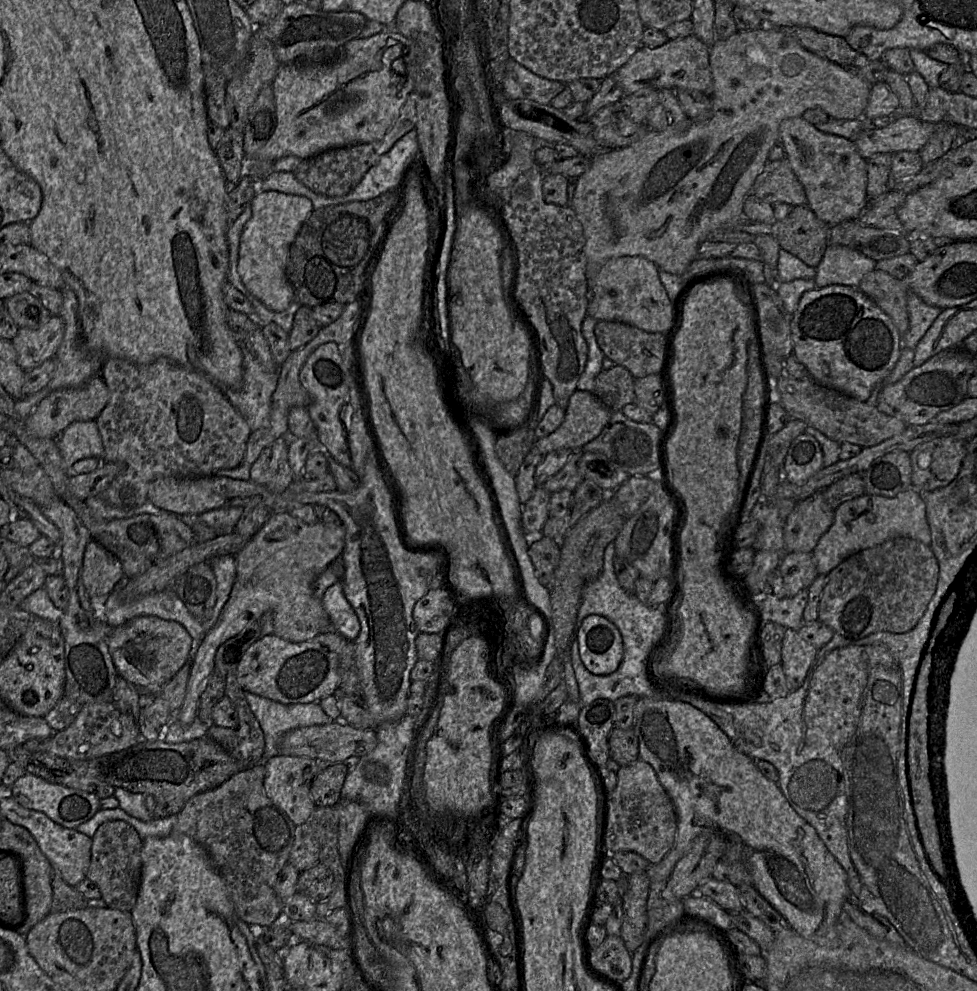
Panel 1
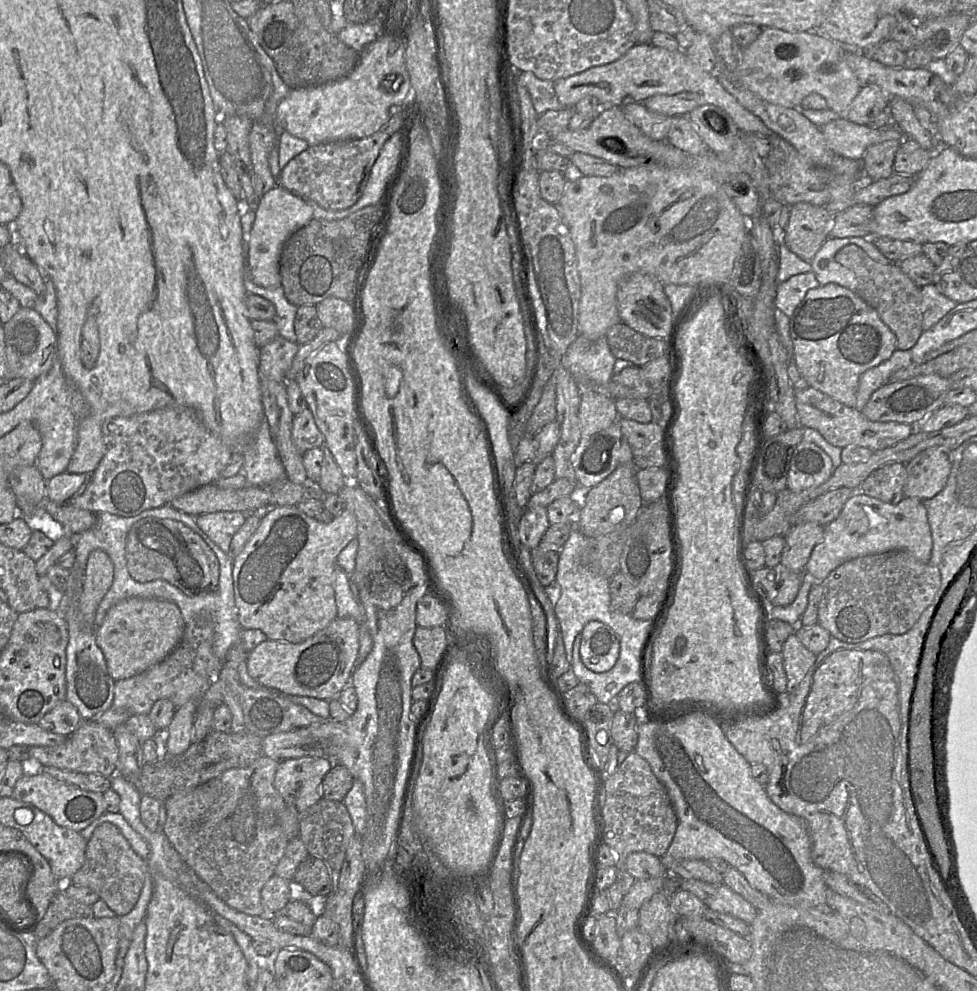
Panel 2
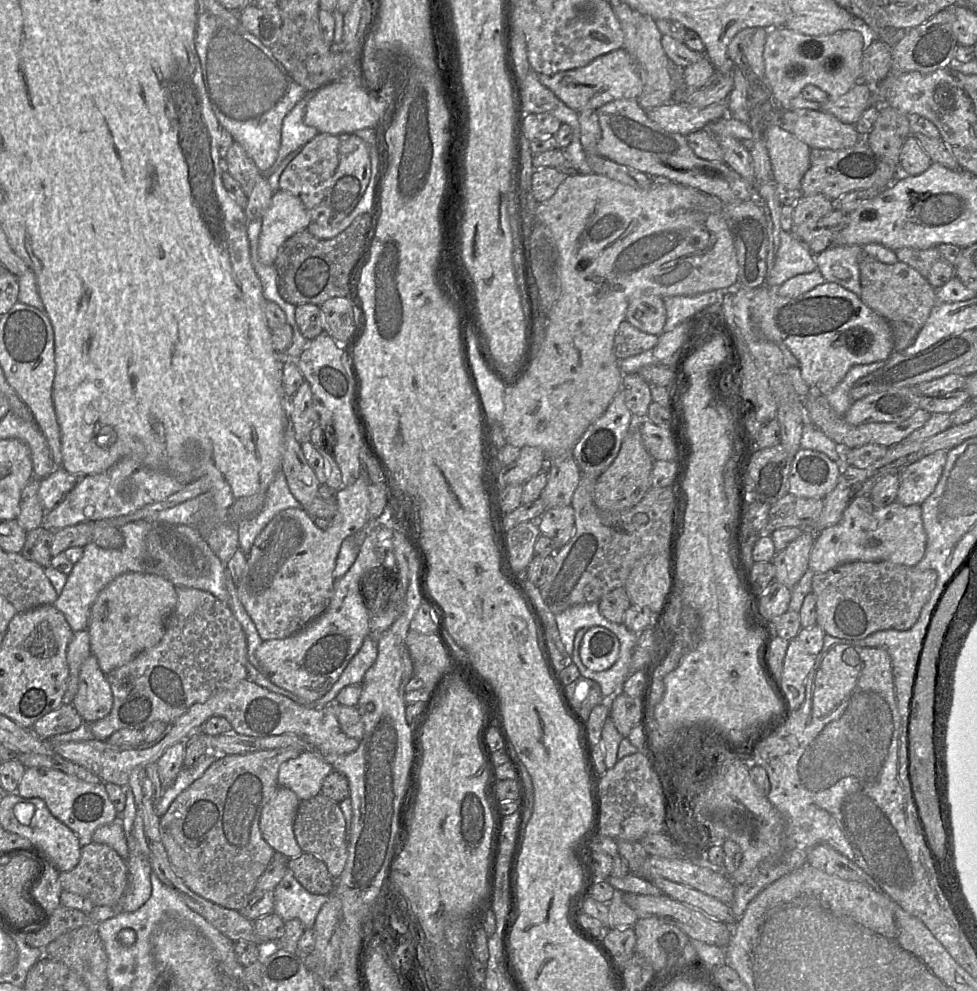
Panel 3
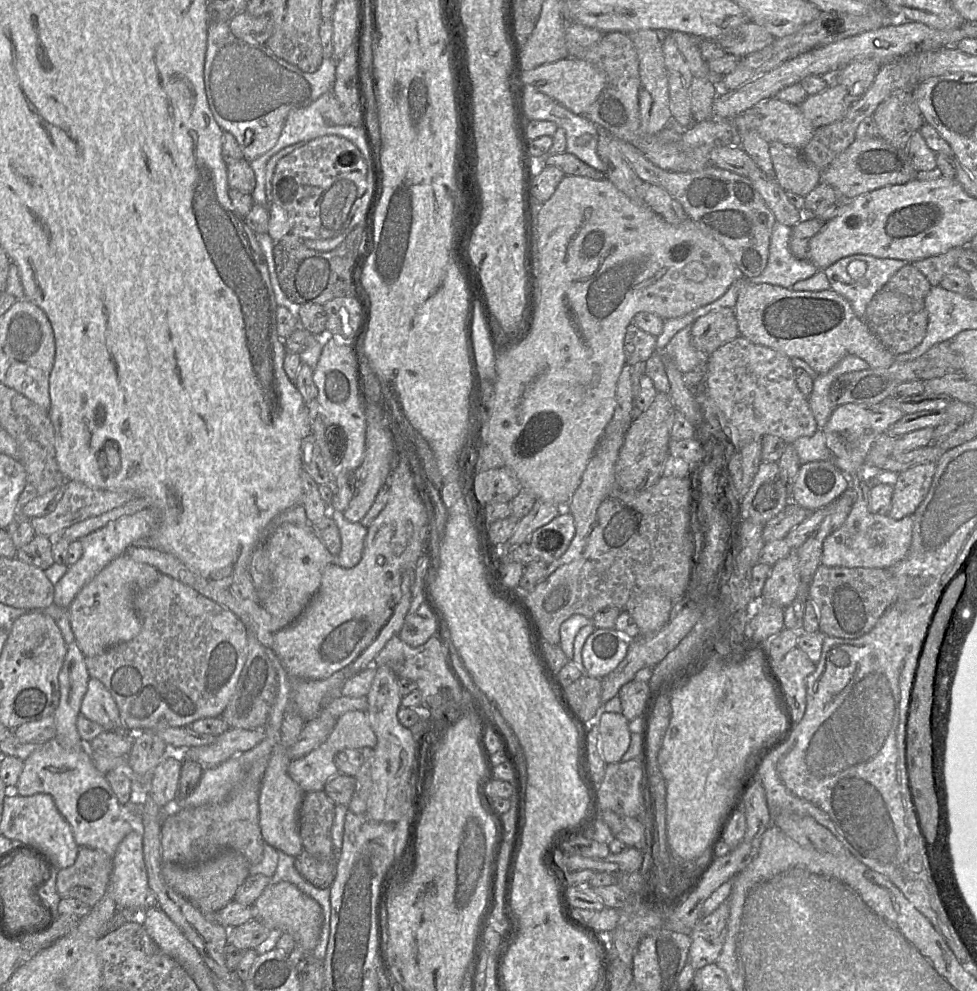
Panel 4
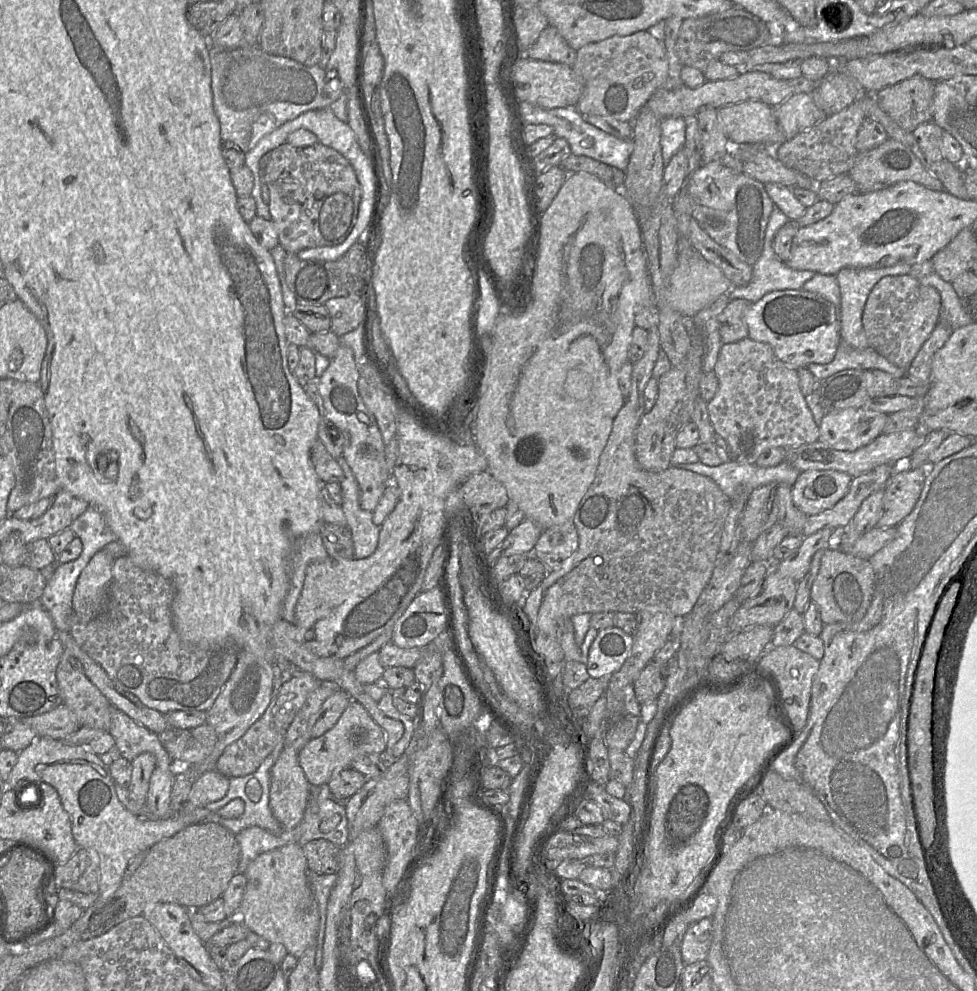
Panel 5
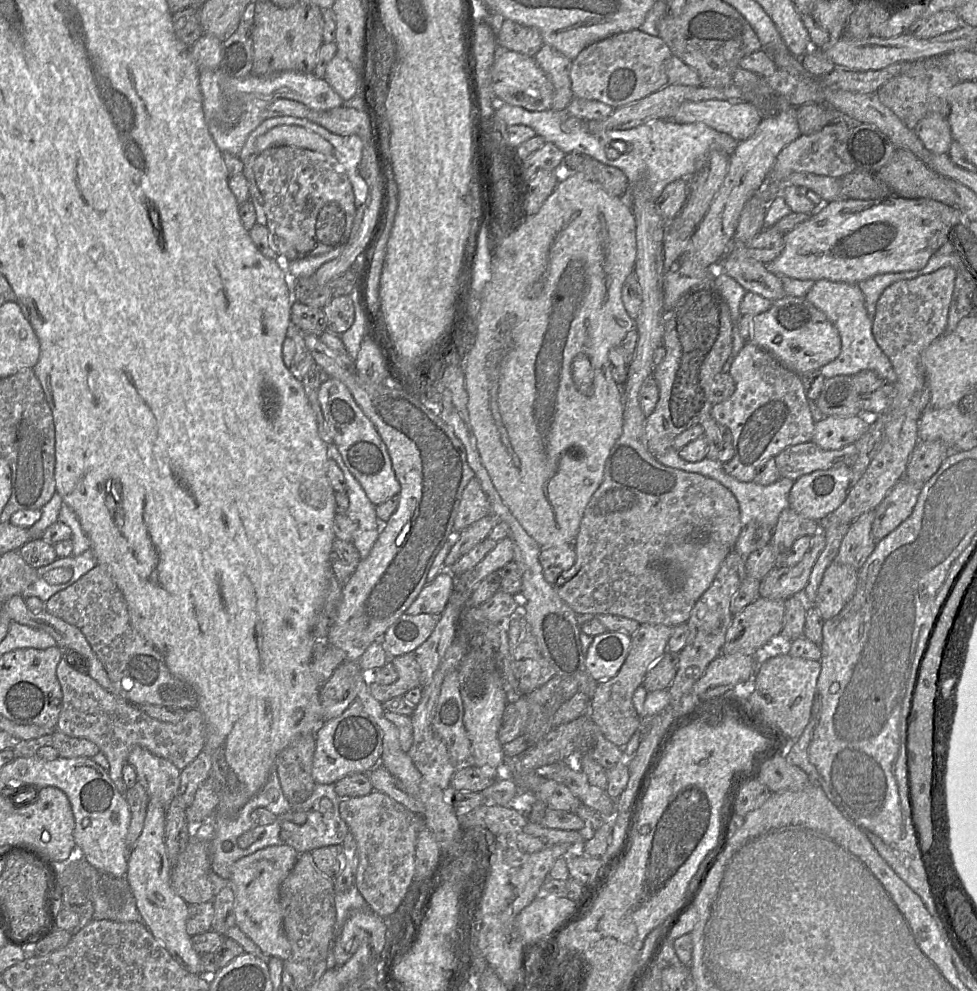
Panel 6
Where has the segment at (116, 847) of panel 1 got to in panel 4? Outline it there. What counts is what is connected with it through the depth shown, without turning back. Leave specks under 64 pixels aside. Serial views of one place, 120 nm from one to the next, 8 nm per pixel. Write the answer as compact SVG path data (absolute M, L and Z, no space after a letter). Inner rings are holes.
M79 846L75 862L57 871L60 898L74 898L92 907L105 894L113 870L113 859L104 851Z

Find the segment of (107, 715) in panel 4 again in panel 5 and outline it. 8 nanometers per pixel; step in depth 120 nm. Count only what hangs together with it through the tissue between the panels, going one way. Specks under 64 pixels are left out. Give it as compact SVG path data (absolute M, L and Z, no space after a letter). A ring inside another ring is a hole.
M111 707L111 722L107 731L115 741L121 757L132 762L142 753L151 753L156 758L156 767L169 769L172 760L159 740L158 734L136 723L116 707Z

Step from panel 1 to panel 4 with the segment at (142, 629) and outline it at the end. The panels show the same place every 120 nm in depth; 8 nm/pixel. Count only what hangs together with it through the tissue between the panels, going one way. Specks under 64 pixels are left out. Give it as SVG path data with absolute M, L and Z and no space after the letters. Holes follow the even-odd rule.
M123 553L79 590L68 606L68 614L75 641L85 657L99 655L114 644L131 640L140 632L141 622L133 605L134 593L154 583L160 574L151 565L137 562Z

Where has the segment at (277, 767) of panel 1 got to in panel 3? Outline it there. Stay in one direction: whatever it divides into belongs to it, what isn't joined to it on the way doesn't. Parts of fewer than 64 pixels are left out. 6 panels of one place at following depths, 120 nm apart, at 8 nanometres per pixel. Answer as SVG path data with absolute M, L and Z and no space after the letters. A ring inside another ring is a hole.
M303 751L297 757L283 763L278 772L279 786L291 789L300 801L321 793L324 779L333 767L311 751Z

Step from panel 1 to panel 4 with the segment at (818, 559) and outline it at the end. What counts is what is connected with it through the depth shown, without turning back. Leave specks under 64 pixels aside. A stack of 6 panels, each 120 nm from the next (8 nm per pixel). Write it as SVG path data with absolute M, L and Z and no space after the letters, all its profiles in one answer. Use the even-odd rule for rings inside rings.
M874 476L849 478L855 501L840 528L827 536L823 542L821 564L827 567L883 568L888 569L903 560L912 540L913 516L893 519L887 514L873 514L868 508L868 489Z

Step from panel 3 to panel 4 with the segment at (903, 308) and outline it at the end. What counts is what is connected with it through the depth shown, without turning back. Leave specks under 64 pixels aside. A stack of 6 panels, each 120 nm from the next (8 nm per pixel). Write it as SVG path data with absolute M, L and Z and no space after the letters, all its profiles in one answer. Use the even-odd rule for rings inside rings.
M907 263L889 279L884 288L912 298L925 299L932 286L912 263Z

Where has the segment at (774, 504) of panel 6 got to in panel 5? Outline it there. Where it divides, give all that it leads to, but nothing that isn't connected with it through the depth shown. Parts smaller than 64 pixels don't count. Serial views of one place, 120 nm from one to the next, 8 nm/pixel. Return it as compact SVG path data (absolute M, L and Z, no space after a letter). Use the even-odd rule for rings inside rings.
M732 460L718 466L696 462L676 467L711 478L729 498L734 498L738 491L745 491L749 496L754 489L767 484L792 487L801 473L785 460L773 467L741 464Z

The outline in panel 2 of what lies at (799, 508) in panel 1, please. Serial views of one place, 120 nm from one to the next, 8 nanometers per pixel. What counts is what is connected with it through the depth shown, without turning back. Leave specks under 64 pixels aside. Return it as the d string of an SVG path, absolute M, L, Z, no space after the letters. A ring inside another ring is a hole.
M814 522L792 527L785 535L780 566L794 572L804 572L813 548L824 538L824 527Z

